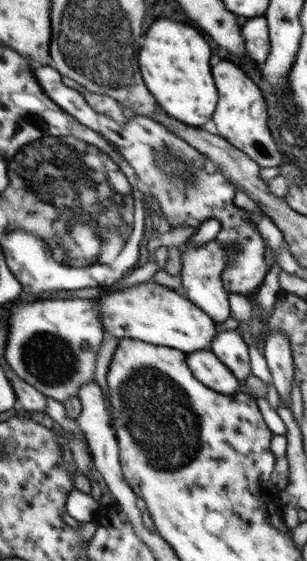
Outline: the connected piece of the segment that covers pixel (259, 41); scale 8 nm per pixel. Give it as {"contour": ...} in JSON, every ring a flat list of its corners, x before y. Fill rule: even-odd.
{"contour":[[263,16,242,20,241,32,245,41,247,56,259,65,265,63,270,51,267,19]]}

